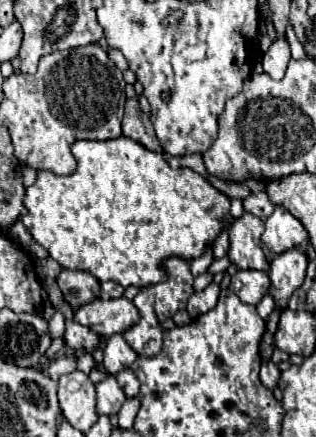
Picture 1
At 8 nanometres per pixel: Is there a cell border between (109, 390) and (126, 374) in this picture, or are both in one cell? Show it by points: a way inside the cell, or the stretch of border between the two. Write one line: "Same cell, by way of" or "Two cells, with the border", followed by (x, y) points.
Two cells, with the border (115, 376), (117, 383), (121, 386), (121, 389), (123, 389), (125, 395), (128, 398)

